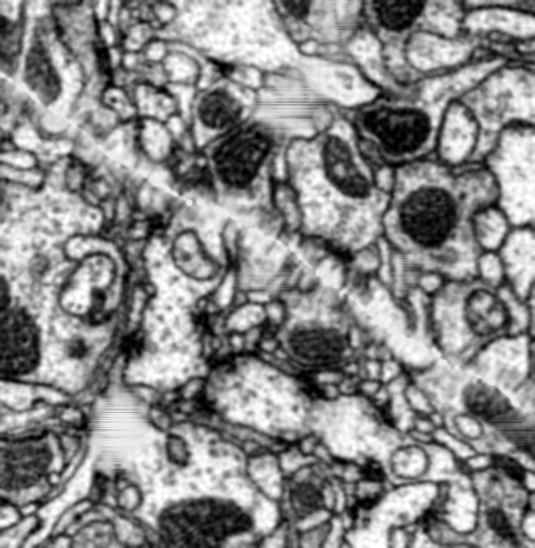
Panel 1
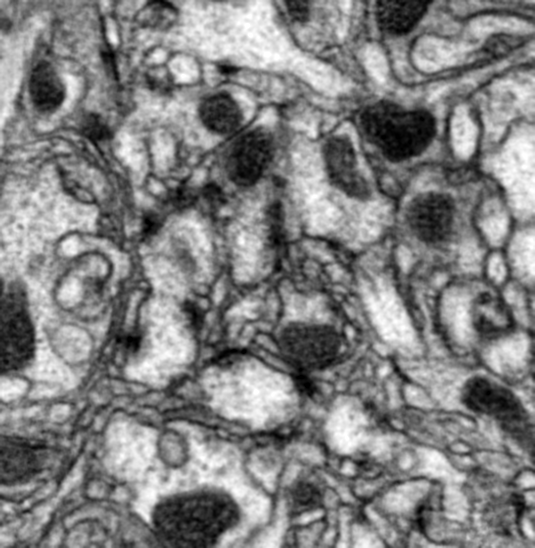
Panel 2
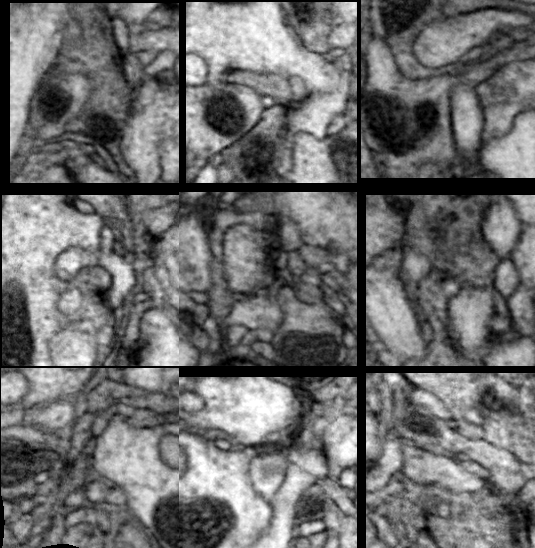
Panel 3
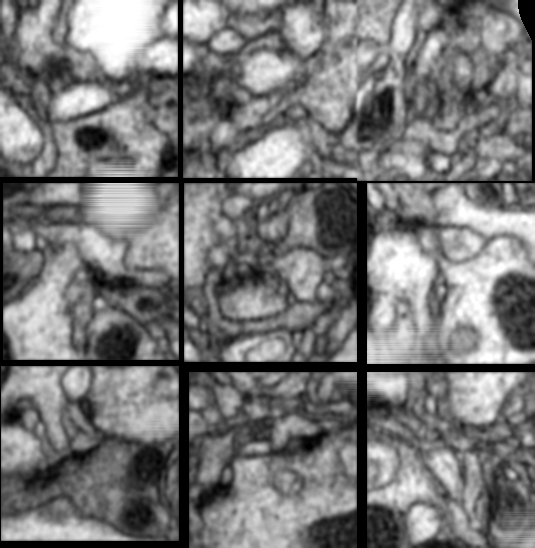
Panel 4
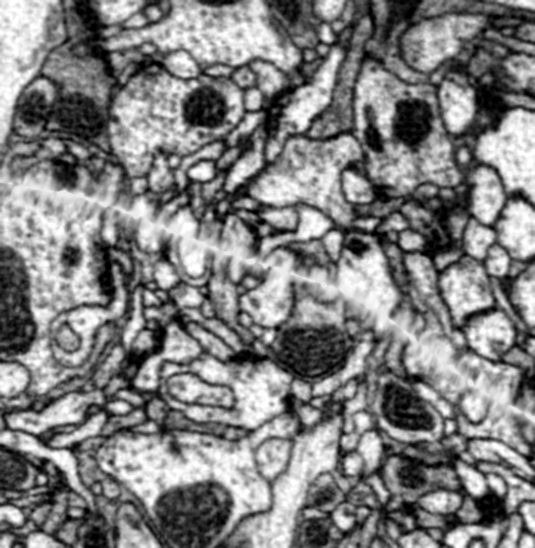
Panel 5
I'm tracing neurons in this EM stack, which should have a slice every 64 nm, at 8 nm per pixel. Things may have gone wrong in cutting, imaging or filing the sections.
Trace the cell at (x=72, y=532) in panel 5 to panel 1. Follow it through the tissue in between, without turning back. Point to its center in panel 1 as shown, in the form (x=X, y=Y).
(x=95, y=540)

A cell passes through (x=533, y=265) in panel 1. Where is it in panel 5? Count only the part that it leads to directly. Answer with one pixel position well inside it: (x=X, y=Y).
(x=520, y=226)

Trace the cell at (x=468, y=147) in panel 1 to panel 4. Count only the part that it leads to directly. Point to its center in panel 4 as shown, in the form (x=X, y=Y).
(x=79, y=99)

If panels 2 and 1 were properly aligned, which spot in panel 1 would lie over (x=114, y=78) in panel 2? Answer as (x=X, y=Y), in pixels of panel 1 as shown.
(x=109, y=75)

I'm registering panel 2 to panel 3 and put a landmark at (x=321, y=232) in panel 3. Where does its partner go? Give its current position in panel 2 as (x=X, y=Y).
(x=322, y=224)

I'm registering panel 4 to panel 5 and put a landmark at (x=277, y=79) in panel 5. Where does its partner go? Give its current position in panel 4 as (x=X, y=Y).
(x=77, y=284)

